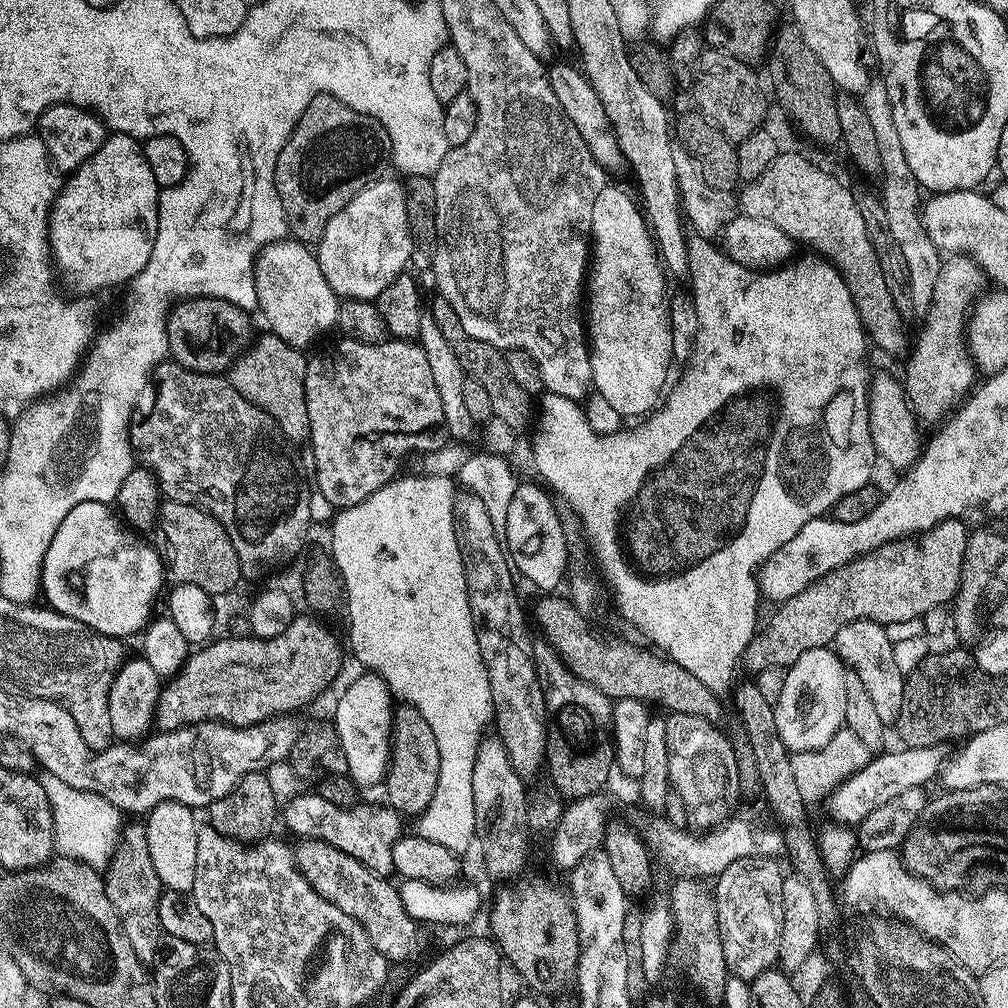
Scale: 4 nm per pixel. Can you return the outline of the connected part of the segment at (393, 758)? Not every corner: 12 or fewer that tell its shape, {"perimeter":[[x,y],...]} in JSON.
{"perimeter":[[416,708],[391,717],[382,788],[415,818],[438,790],[438,741]]}

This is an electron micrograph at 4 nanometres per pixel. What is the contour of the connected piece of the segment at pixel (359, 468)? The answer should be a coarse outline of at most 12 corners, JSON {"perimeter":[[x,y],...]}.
{"perimeter":[[425,345],[306,366],[314,488],[336,510],[450,440]]}

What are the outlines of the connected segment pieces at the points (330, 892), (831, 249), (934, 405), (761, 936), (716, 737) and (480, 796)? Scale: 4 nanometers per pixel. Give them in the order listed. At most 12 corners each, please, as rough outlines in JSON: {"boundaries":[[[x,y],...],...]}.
{"boundaries":[[[321,840],[304,877],[389,962],[420,952],[421,925],[391,879]],[[784,150],[738,208],[840,271],[868,339],[903,350],[902,321],[861,205]],[[969,255],[941,263],[933,320],[902,375],[921,425],[977,383],[966,321],[985,295]],[[764,855],[714,880],[731,975],[777,967],[786,872]],[[669,713],[671,789],[707,830],[731,817],[737,749],[717,725]],[[499,736],[474,758],[476,830],[497,881],[521,875],[528,788]]]}

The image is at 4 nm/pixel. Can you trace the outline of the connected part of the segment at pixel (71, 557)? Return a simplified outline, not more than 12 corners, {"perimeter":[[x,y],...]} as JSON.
{"perimeter":[[105,501],[58,526],[47,607],[102,636],[149,623],[166,564]]}

